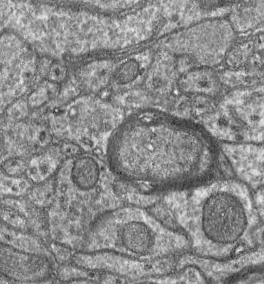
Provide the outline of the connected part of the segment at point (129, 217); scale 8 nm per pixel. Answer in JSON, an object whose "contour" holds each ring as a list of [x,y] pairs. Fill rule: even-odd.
{"contour":[[[124,205],[101,215],[88,232],[83,252],[114,251],[137,260],[153,260],[167,255],[179,255],[191,251],[189,237],[183,231],[165,227],[145,208]]]}

